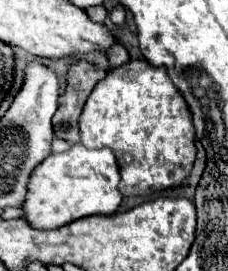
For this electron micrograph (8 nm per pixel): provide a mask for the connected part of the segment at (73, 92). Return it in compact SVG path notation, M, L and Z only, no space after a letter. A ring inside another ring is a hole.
M86 59L74 61L68 67L66 73L66 89L58 99L58 111L52 117L54 125L54 135L68 141L68 143L78 143L80 133L78 133L78 117L80 111L96 87L98 81L106 77L106 71L88 63Z

